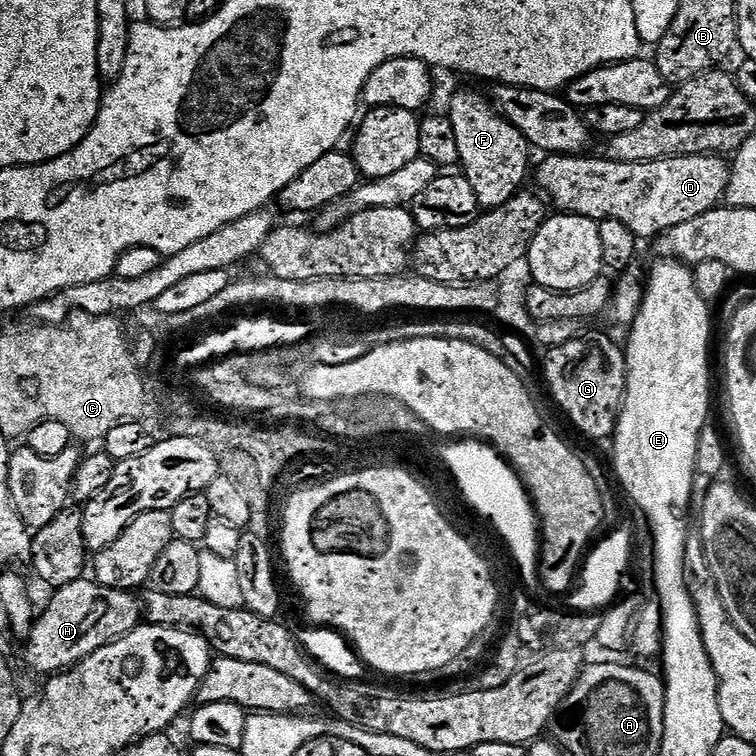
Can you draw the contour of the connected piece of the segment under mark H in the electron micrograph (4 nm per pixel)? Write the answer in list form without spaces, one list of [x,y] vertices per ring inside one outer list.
[[[80,577],[57,589],[44,612],[33,621],[24,648],[24,660],[38,674],[65,671],[96,653],[109,642],[132,632],[142,620],[139,599],[131,591],[104,587],[95,579]]]

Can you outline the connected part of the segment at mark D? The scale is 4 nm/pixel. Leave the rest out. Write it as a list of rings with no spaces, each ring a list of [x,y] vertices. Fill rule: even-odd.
[[[548,154],[543,157],[544,161],[540,164],[540,169],[535,169],[534,180],[538,185],[539,191],[543,193],[545,197],[553,205],[556,204],[561,213],[571,214],[573,216],[585,216],[591,220],[597,222],[601,220],[621,220],[625,226],[630,226],[630,230],[634,230],[634,234],[641,241],[648,240],[651,238],[659,237],[661,234],[671,230],[672,227],[676,227],[686,222],[688,219],[697,218],[698,215],[706,214],[712,208],[717,207],[724,199],[724,191],[728,185],[728,173],[730,171],[730,164],[723,155],[720,154],[709,154],[706,156],[664,156],[660,160],[647,160],[646,162],[614,162],[613,160],[605,160],[599,155],[592,156],[593,154],[581,154],[579,156],[558,156],[555,154]]]

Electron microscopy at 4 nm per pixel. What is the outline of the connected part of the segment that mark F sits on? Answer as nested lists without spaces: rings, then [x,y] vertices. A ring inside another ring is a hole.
[[[464,88],[461,92],[453,94],[452,101],[449,102],[448,108],[446,108],[446,115],[450,118],[450,122],[454,126],[454,139],[458,142],[458,154],[460,155],[459,167],[462,169],[462,175],[470,182],[470,186],[474,186],[474,194],[478,194],[478,202],[480,203],[481,209],[487,210],[490,208],[497,208],[505,204],[507,200],[511,200],[517,192],[525,187],[524,179],[526,179],[527,176],[529,179],[530,176],[530,168],[528,172],[528,152],[530,153],[528,139],[526,139],[506,117],[500,115],[495,103],[493,103],[489,97],[487,100],[482,93],[475,92],[472,88]]]

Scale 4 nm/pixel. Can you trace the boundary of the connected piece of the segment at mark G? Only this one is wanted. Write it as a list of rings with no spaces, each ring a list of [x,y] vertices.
[[[592,332],[589,336],[579,334],[564,345],[547,349],[544,360],[544,376],[548,379],[548,388],[560,408],[572,419],[572,424],[584,436],[592,440],[607,441],[616,431],[616,420],[620,416],[620,407],[624,404],[624,387],[628,384],[628,362],[626,352],[608,336]]]

